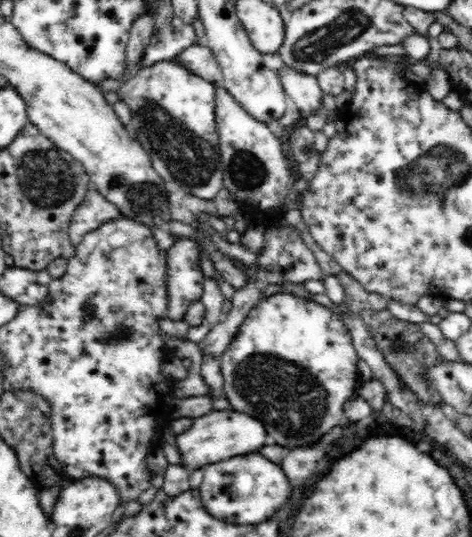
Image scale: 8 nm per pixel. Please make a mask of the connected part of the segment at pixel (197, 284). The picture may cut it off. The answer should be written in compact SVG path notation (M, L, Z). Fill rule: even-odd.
M181 237L168 250L170 279L169 315L174 321L182 321L190 303L202 297L202 285L205 283L204 273L200 268L198 256L201 248L197 241Z

